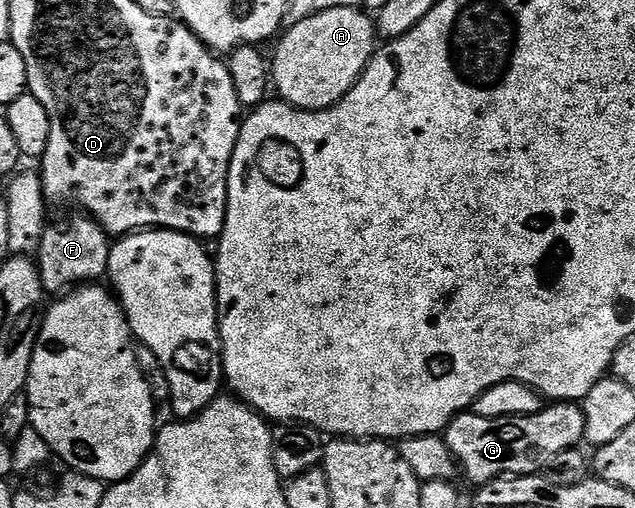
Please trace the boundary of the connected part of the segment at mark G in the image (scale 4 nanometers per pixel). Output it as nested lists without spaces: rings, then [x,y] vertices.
[[[558,401],[528,416],[490,420],[481,418],[474,410],[458,413],[447,423],[445,439],[462,475],[478,486],[498,476],[540,473],[553,455],[576,448],[584,441],[584,428],[582,405],[576,401]]]

